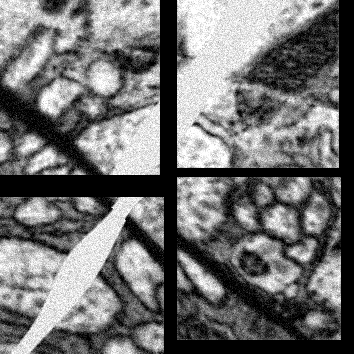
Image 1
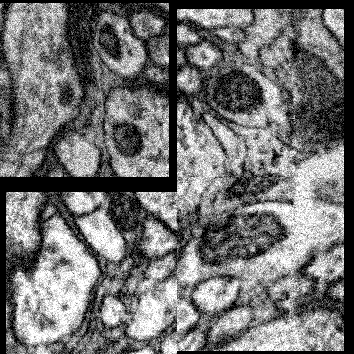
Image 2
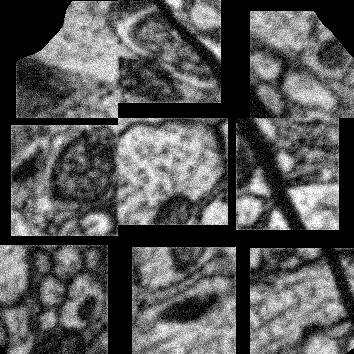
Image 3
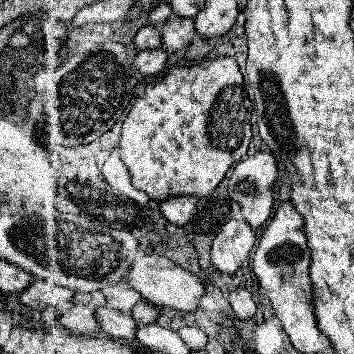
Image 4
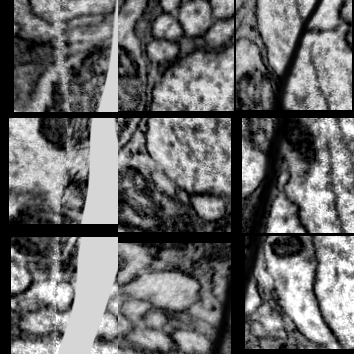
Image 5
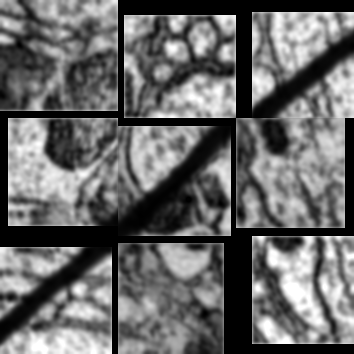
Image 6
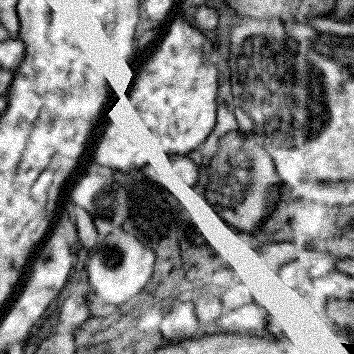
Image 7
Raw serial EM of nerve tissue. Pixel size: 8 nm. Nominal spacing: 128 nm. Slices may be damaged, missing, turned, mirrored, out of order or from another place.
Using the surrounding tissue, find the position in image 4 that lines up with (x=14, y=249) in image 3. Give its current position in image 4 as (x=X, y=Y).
(x=129, y=12)

